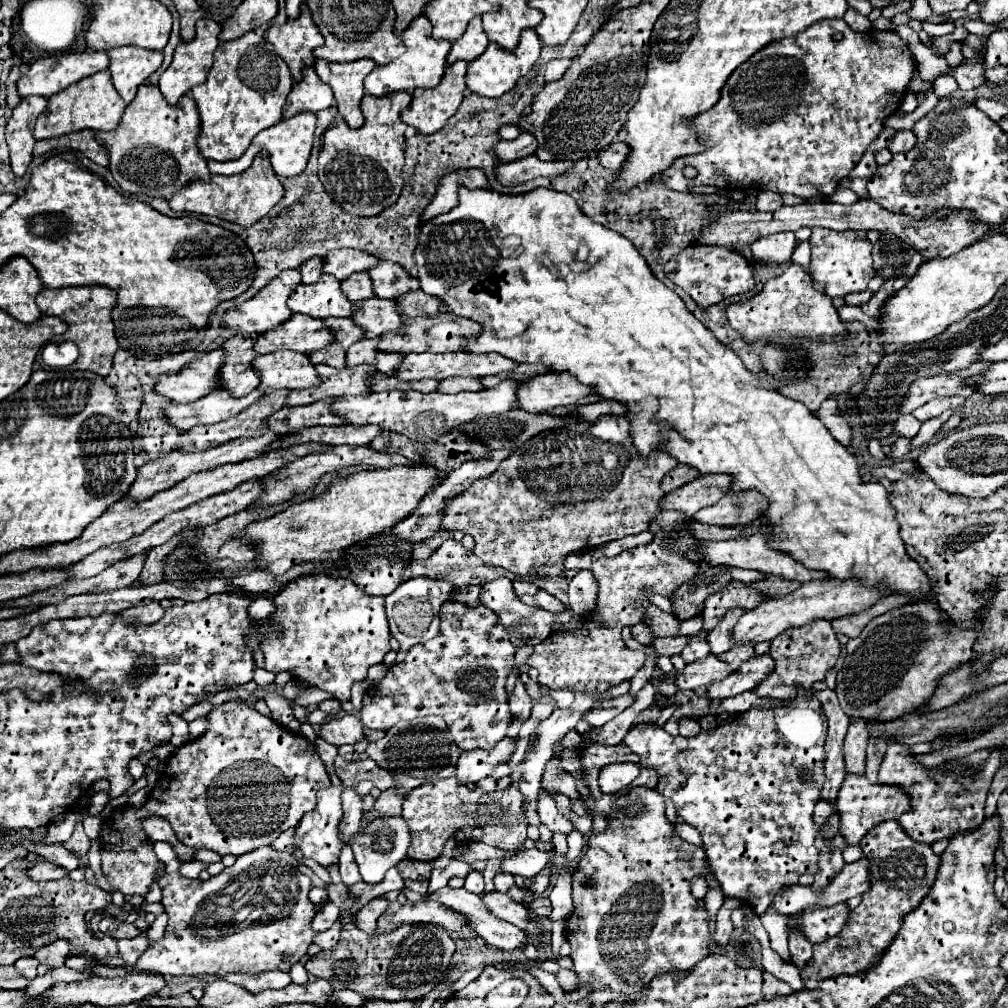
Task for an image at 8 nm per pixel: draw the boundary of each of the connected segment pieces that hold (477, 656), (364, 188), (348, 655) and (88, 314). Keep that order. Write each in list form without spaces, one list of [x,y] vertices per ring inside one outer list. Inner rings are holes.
[[[448,599],[440,607],[440,631],[434,639],[420,643],[408,649],[406,659],[396,663],[388,669],[386,677],[366,691],[364,703],[360,709],[360,719],[368,729],[390,729],[398,721],[412,721],[416,717],[426,715],[440,715],[454,741],[460,749],[492,749],[506,733],[512,713],[508,709],[508,695],[506,695],[506,679],[514,667],[514,645],[508,639],[500,617],[488,609],[486,605],[468,607],[454,599]],[[496,701],[498,705],[472,705],[472,703],[488,703]]]
[[[398,91],[386,97],[364,95],[360,109],[366,123],[360,129],[350,129],[346,121],[336,121],[322,139],[318,159],[318,179],[326,193],[340,207],[366,207],[358,209],[358,215],[378,215],[394,205],[402,191],[402,167],[404,167],[404,129],[400,111],[408,107],[410,93]],[[354,181],[354,185],[346,185]]]
[[[324,573],[308,575],[288,583],[272,601],[276,611],[270,623],[280,625],[284,637],[262,643],[264,669],[268,671],[290,671],[296,679],[348,701],[352,683],[366,679],[368,669],[382,663],[390,651],[385,598],[360,591],[350,579],[332,579]]]
[[[102,285],[90,287],[62,287],[62,289],[48,289],[44,287],[36,295],[36,305],[44,315],[56,315],[68,323],[68,331],[60,337],[64,341],[72,341],[80,349],[80,357],[72,365],[74,369],[86,369],[96,375],[106,377],[112,367],[112,357],[118,349],[118,341],[114,335],[112,323],[112,309],[116,307],[116,293]]]

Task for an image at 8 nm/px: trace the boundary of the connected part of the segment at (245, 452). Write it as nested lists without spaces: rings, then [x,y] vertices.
[[[266,431],[262,437],[252,437],[252,439],[234,439],[234,441],[228,441],[220,447],[214,447],[214,449],[208,449],[208,451],[200,451],[200,453],[186,453],[186,451],[178,451],[178,449],[172,449],[168,453],[162,453],[158,455],[156,459],[148,461],[146,465],[138,467],[138,475],[134,479],[134,483],[130,485],[126,497],[132,497],[132,501],[140,503],[144,499],[150,499],[152,495],[156,495],[158,491],[164,491],[172,485],[176,485],[178,481],[190,477],[192,473],[200,473],[200,471],[210,471],[214,467],[220,467],[220,465],[226,465],[226,463],[238,463],[238,461],[244,461],[244,459],[252,459],[256,455],[262,455],[270,445],[274,445],[276,441],[280,441],[282,435],[276,435],[274,431]]]

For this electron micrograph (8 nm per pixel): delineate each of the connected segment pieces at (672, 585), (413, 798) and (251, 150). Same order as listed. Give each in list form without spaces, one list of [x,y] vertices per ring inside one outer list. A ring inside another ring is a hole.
[[[660,511],[648,527],[654,535],[650,543],[626,549],[616,557],[600,557],[594,561],[592,573],[598,581],[594,611],[582,617],[574,631],[554,631],[548,639],[538,643],[534,653],[528,657],[528,665],[540,673],[538,681],[542,685],[572,691],[590,691],[592,687],[600,687],[600,691],[604,691],[608,683],[616,685],[638,673],[645,663],[645,655],[626,647],[620,631],[622,627],[640,623],[644,609],[638,609],[638,603],[648,601],[648,589],[672,599],[674,591],[698,573],[702,563],[692,563],[688,559],[688,551],[698,551],[702,545],[702,539],[692,535],[692,523],[696,521],[680,511]]]
[[[454,777],[428,781],[404,795],[402,817],[406,819],[412,833],[412,845],[408,849],[408,857],[416,861],[436,859],[454,831],[460,831],[456,839],[472,837],[472,841],[482,841],[498,849],[514,851],[526,841],[526,827],[528,827],[524,823],[520,803],[524,803],[524,795],[520,795],[520,791],[514,787],[486,795],[482,789],[470,791]]]
[[[298,113],[298,115],[294,115],[292,119],[284,119],[284,121],[280,121],[278,125],[260,131],[260,135],[256,135],[256,139],[252,139],[252,147],[248,147],[248,151],[246,151],[240,159],[228,161],[228,163],[222,163],[222,161],[208,161],[208,169],[210,169],[210,173],[214,173],[214,175],[238,175],[238,173],[246,171],[246,169],[252,165],[254,157],[256,157],[260,151],[268,151],[276,175],[280,175],[280,177],[294,177],[294,175],[300,175],[300,173],[304,171],[308,159],[310,159],[314,123],[316,123],[316,115],[314,115],[314,113]]]

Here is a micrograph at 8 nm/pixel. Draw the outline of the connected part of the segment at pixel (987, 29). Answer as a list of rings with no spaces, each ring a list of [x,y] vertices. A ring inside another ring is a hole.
[[[966,21],[964,27],[966,27],[968,33],[974,33],[974,35],[978,35],[978,37],[988,37],[992,31],[998,29],[996,25],[988,25],[988,23],[984,23],[984,21]]]

